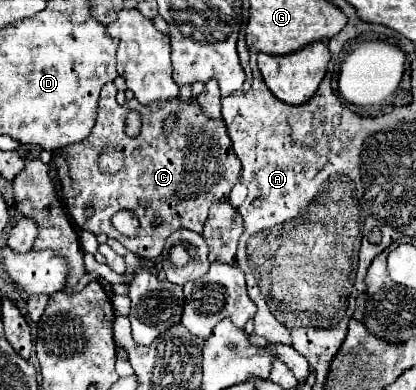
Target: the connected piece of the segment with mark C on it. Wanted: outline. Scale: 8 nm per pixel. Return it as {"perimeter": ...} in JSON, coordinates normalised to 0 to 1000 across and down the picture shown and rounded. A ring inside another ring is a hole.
{"perimeter":[[[255,213],[240,238],[236,305],[221,341],[192,367],[159,372],[125,392],[125,413],[149,474],[149,526],[168,562],[216,597],[250,597],[284,613],[308,644],[375,664],[409,597],[433,582],[486,597],[500,536],[514,515],[543,515],[553,485],[577,459],[582,418],[567,403],[538,305],[495,300],[471,254],[438,259],[433,249],[341,269],[317,254],[293,274],[279,264],[279,218]],[[327,279],[341,295],[337,351],[317,356],[298,341],[298,305],[308,285]],[[418,295],[413,341],[394,341],[394,310]],[[250,372],[288,372],[303,397],[303,428],[284,449],[245,449],[236,438],[236,397]],[[226,526],[226,556],[202,562],[202,536]],[[284,541],[317,541],[337,572],[327,608],[284,597],[269,577],[269,551]]]}

